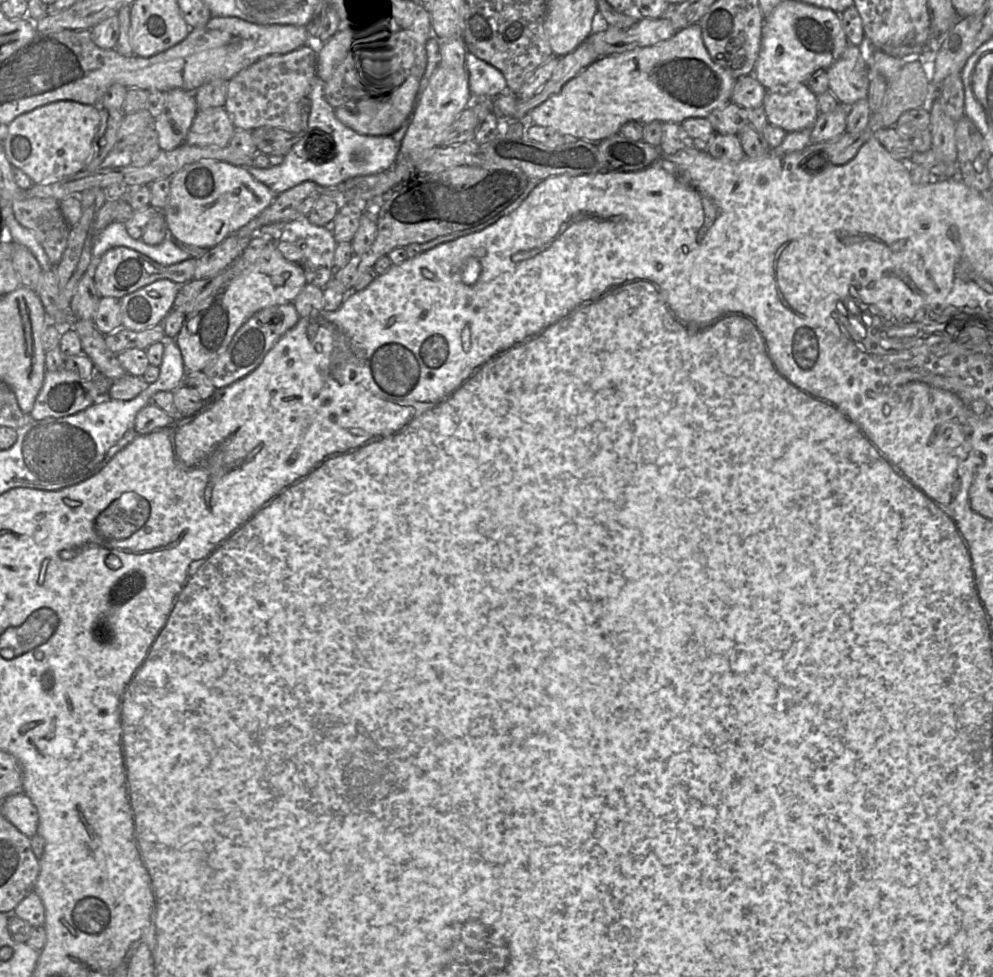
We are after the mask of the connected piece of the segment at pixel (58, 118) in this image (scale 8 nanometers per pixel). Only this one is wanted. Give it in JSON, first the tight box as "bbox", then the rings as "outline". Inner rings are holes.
{"bbox":[2,101,101,184],"outline":[[[57,101],[16,117],[2,147],[10,164],[22,170],[33,184],[60,181],[85,169],[92,158],[93,140],[101,122],[99,105]]]}

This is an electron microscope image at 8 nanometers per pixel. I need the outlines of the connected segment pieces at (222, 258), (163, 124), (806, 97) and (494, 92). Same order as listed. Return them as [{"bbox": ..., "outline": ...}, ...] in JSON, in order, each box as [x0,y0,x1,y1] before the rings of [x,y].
[{"bbox":[193,235,251,280],"outline":[[[231,235],[196,260],[193,280],[201,280],[227,269],[248,246],[251,237]]]},{"bbox":[153,89,198,151],"outline":[[[172,89],[165,93],[162,113],[153,121],[162,151],[173,150],[185,143],[186,136],[198,113],[193,92]]]},{"bbox":[763,83,819,133],"outline":[[[806,83],[797,85],[788,93],[767,91],[763,100],[763,109],[770,125],[780,127],[786,133],[812,128],[819,116],[817,95]]]},{"bbox":[466,52,507,98],"outline":[[[467,52],[466,70],[469,76],[469,89],[472,97],[494,98],[507,91],[507,82],[503,74],[491,64]]]}]

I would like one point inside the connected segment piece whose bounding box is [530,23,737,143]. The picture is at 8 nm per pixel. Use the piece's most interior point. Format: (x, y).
(675, 79)

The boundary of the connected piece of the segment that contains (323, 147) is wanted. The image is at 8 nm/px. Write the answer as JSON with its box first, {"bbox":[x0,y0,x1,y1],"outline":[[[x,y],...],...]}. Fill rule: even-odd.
{"bbox":[248,75,411,195],"outline":[[[316,75],[308,94],[311,110],[307,126],[300,139],[283,157],[280,165],[259,169],[248,166],[248,172],[279,195],[303,182],[313,182],[320,187],[335,187],[349,178],[369,176],[390,168],[397,157],[401,140],[410,124],[411,114],[395,132],[388,135],[361,135],[343,125],[335,116],[332,106],[324,97],[324,82]]]}

